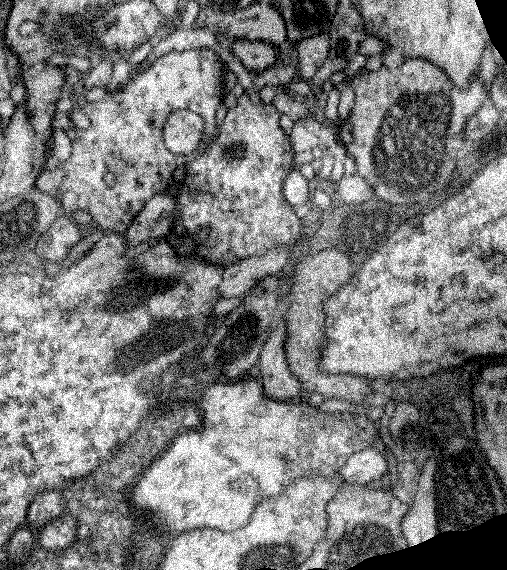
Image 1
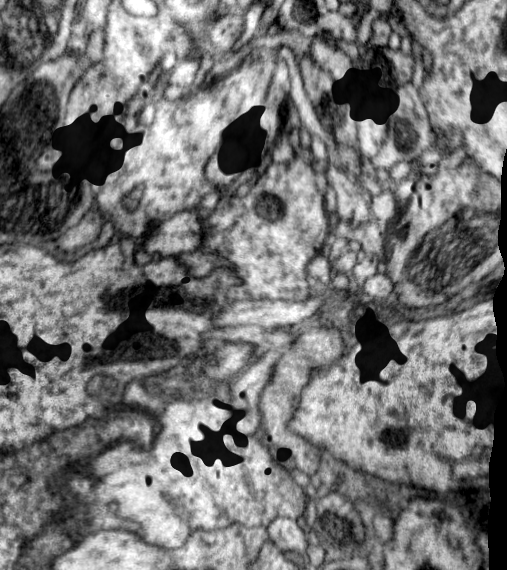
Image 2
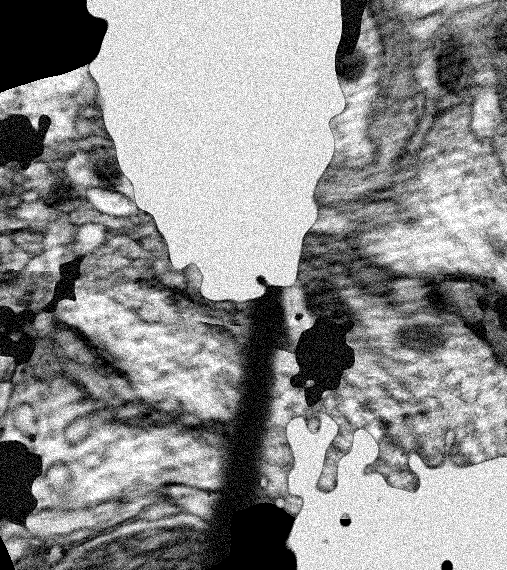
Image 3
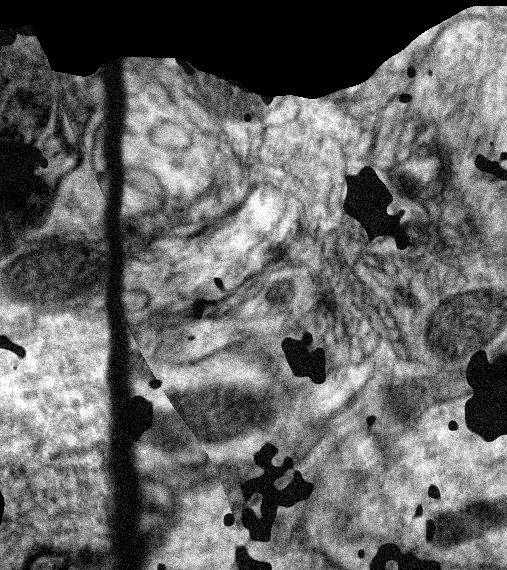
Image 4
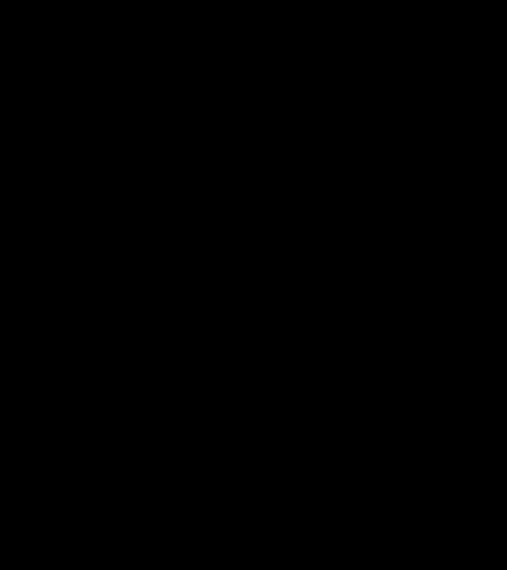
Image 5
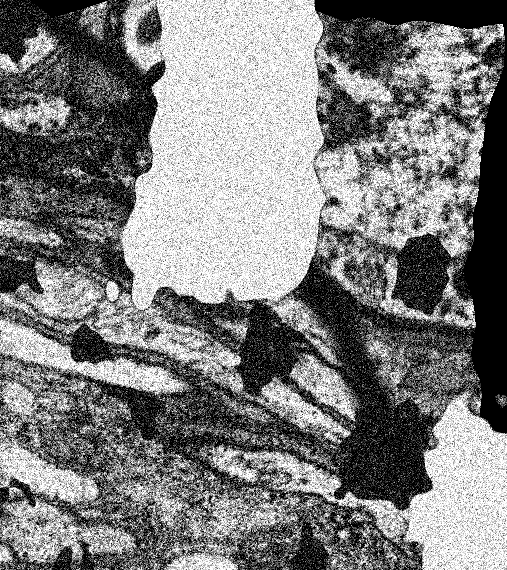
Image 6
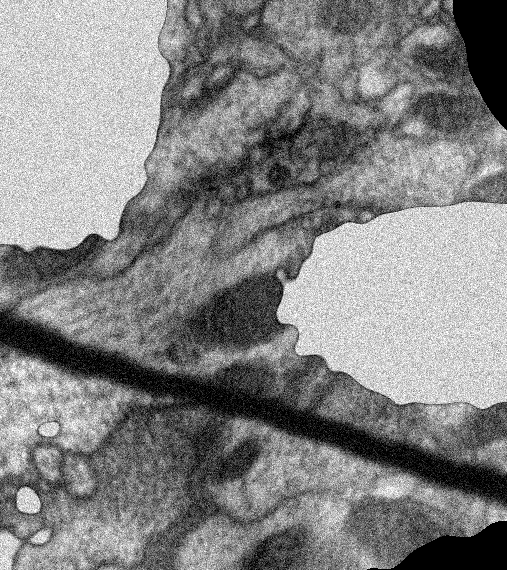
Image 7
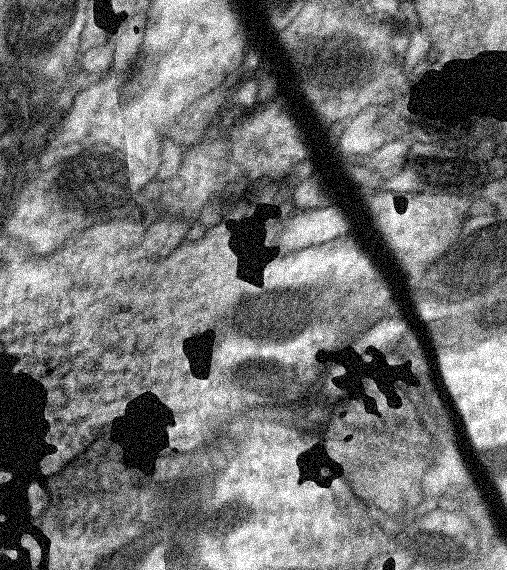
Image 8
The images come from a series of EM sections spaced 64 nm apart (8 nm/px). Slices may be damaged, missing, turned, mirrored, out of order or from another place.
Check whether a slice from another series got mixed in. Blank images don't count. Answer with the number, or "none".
6

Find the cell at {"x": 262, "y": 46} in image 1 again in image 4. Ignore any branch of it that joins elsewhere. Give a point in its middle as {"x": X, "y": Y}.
{"x": 293, "y": 146}

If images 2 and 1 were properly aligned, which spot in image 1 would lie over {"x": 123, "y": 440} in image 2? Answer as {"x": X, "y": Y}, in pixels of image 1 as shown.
{"x": 180, "y": 435}

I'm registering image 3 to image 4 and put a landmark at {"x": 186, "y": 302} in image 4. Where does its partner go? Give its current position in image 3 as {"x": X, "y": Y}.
{"x": 205, "y": 340}

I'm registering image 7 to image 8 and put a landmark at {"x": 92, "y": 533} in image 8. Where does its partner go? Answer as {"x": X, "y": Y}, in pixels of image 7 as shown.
{"x": 142, "y": 517}

